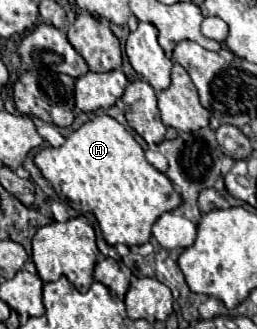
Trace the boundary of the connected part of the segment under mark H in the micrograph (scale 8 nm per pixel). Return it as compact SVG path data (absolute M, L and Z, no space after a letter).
M97 115L97 117L89 119L77 131L73 131L61 147L41 149L35 157L35 165L39 167L43 177L51 183L51 187L55 189L55 193L59 195L61 201L67 201L73 209L84 211L91 209L95 213L101 233L109 245L123 243L127 247L135 247L135 245L147 243L151 239L153 223L165 211L173 211L183 203L183 197L179 197L179 193L175 193L171 179L167 175L163 175L161 171L157 171L145 159L145 151L133 139L133 135L109 115Z

